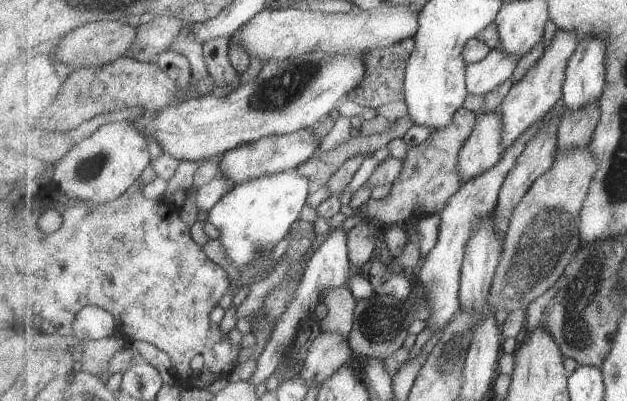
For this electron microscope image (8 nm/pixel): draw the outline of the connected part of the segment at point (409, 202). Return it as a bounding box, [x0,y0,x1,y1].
[353,108,477,228]

